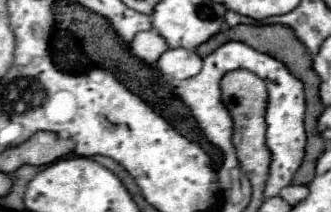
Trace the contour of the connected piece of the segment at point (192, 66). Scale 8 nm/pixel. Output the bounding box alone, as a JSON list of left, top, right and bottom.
[158,47,202,79]

